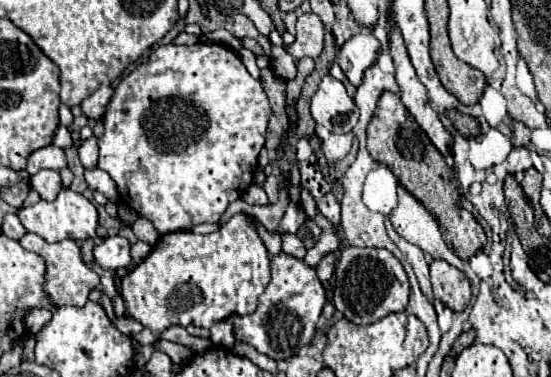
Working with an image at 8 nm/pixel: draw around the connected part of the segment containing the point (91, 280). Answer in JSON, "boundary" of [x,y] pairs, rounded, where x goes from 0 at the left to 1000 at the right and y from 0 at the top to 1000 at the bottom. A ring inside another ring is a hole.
{"boundary":[[[47,618],[36,634],[36,650],[51,666],[69,671],[83,692],[83,751],[80,751],[80,777],[91,798],[94,814],[116,814],[116,809],[134,809],[134,814],[152,814],[160,804],[160,782],[174,756],[181,751],[178,724],[171,724],[163,708],[152,703],[145,682],[145,655],[131,634],[116,634],[109,645],[83,645],[73,623]]]}

